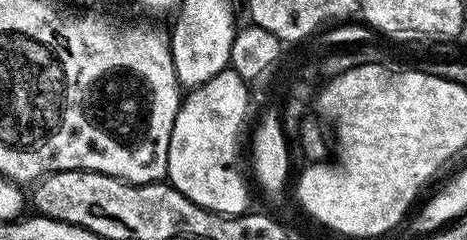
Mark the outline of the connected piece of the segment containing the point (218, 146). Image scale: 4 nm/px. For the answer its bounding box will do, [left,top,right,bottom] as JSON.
[167,66,249,216]

